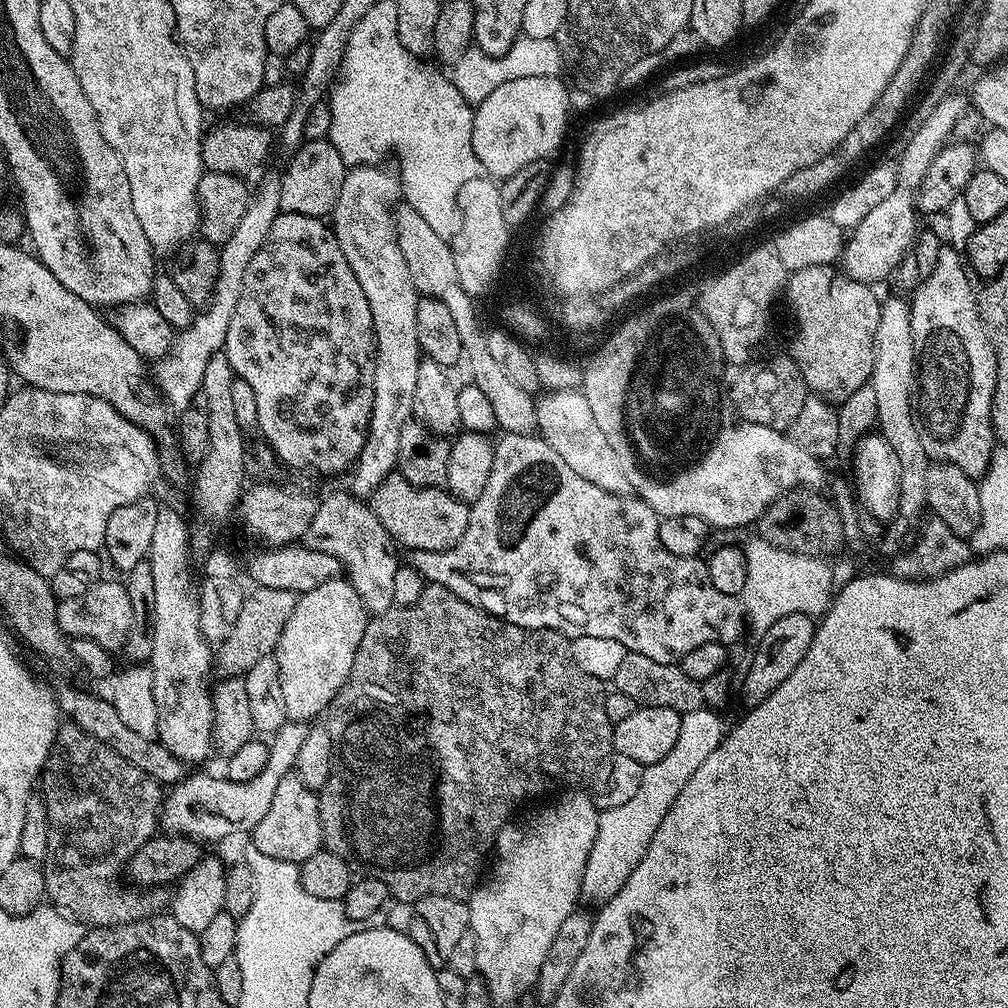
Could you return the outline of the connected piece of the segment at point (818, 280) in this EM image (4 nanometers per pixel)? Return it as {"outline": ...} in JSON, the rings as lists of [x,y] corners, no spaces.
{"outline":[[[830,264],[806,266],[806,270],[798,270],[788,277],[786,296],[795,304],[790,316],[796,319],[796,337],[792,340],[790,355],[809,389],[825,400],[839,402],[850,398],[854,390],[862,390],[862,386],[871,381],[882,307],[881,297],[876,297],[872,288],[875,287],[871,283],[856,280],[839,267]]]}

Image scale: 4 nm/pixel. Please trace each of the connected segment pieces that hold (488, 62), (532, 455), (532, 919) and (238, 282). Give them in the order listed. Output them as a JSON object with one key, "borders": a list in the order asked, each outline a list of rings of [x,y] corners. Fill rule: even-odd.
{"borders":[[[[521,35],[510,46],[510,50],[502,56],[488,56],[480,48],[470,46],[463,52],[462,58],[453,63],[453,72],[450,72],[450,79],[459,90],[459,93],[466,98],[468,104],[477,105],[490,96],[491,91],[502,86],[504,82],[514,81],[515,78],[526,77],[550,77],[559,75],[564,68],[564,60],[561,57],[561,50],[554,38],[530,38]]],[[[504,432],[494,444],[494,462],[490,470],[490,479],[482,489],[482,495],[468,509],[468,525],[466,534],[460,541],[445,552],[427,552],[426,550],[411,550],[407,553],[407,567],[418,570],[422,578],[429,584],[446,586],[458,598],[481,608],[492,616],[509,620],[514,626],[523,628],[549,628],[551,632],[560,632],[569,638],[589,636],[590,638],[611,638],[614,642],[622,642],[629,652],[646,654],[646,658],[654,658],[654,662],[679,664],[680,659],[697,646],[706,646],[706,642],[735,645],[734,642],[743,632],[746,632],[746,617],[744,605],[737,597],[722,594],[722,590],[714,590],[710,582],[707,563],[699,555],[678,557],[662,546],[659,537],[661,516],[646,502],[635,494],[619,496],[613,492],[602,490],[602,486],[594,486],[594,482],[586,482],[570,466],[566,466],[566,458],[561,458],[558,450],[548,445],[540,434]]],[[[568,790],[553,800],[556,801],[534,813],[525,824],[505,824],[496,839],[492,873],[490,868],[486,878],[481,879],[466,900],[470,910],[470,930],[478,942],[476,970],[488,984],[492,1003],[496,1006],[508,1004],[523,992],[531,993],[535,989],[542,962],[546,962],[546,954],[550,954],[550,946],[554,946],[562,922],[577,911],[576,900],[581,899],[586,858],[590,858],[590,846],[594,846],[594,838],[598,838],[600,812],[587,791]]],[[[274,174],[261,182],[257,192],[255,189],[238,230],[234,230],[230,242],[226,242],[220,248],[218,282],[211,300],[203,310],[195,313],[192,325],[183,329],[173,339],[172,349],[155,361],[154,383],[177,413],[184,412],[186,406],[201,391],[202,378],[206,374],[206,362],[210,362],[210,358],[223,349],[230,318],[234,318],[234,306],[238,306],[238,298],[242,294],[242,278],[246,278],[246,266],[250,258],[258,254],[262,242],[266,242],[270,226],[274,226],[274,218],[278,218],[280,214],[280,176]]]]}

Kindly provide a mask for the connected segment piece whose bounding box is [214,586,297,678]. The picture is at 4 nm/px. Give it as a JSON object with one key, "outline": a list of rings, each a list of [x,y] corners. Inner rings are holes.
{"outline":[[[253,587],[244,597],[234,634],[230,634],[230,638],[226,638],[223,644],[215,649],[215,671],[221,672],[219,675],[224,678],[240,678],[250,670],[250,666],[254,666],[254,662],[273,655],[278,646],[278,638],[282,638],[282,630],[286,630],[290,614],[294,614],[296,597],[297,593],[290,590]]]}

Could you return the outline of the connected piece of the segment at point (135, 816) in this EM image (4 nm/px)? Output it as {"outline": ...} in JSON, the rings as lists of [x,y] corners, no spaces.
{"outline":[[[71,722],[60,725],[52,743],[52,753],[44,764],[42,784],[43,780],[42,795],[50,826],[48,856],[42,862],[47,899],[73,920],[92,928],[113,928],[153,915],[157,911],[156,900],[152,897],[155,895],[129,886],[124,875],[131,856],[157,835],[162,807],[161,785]]]}

